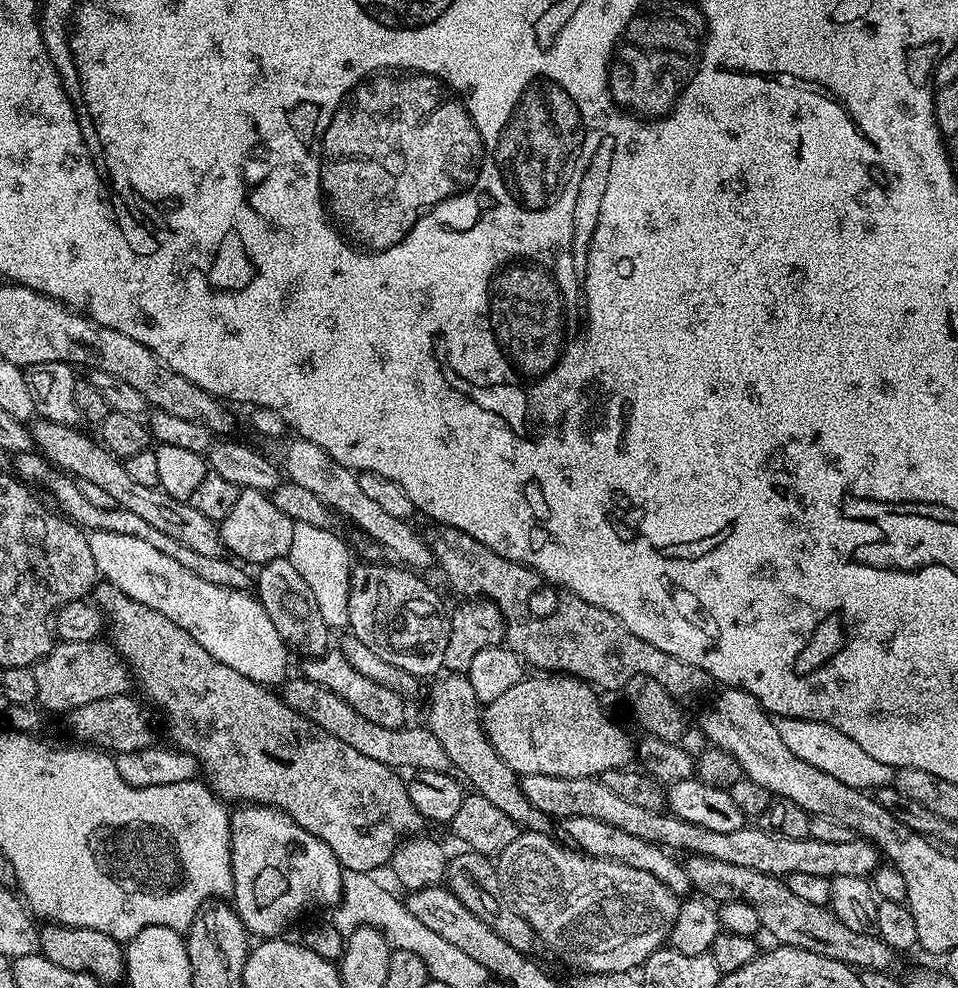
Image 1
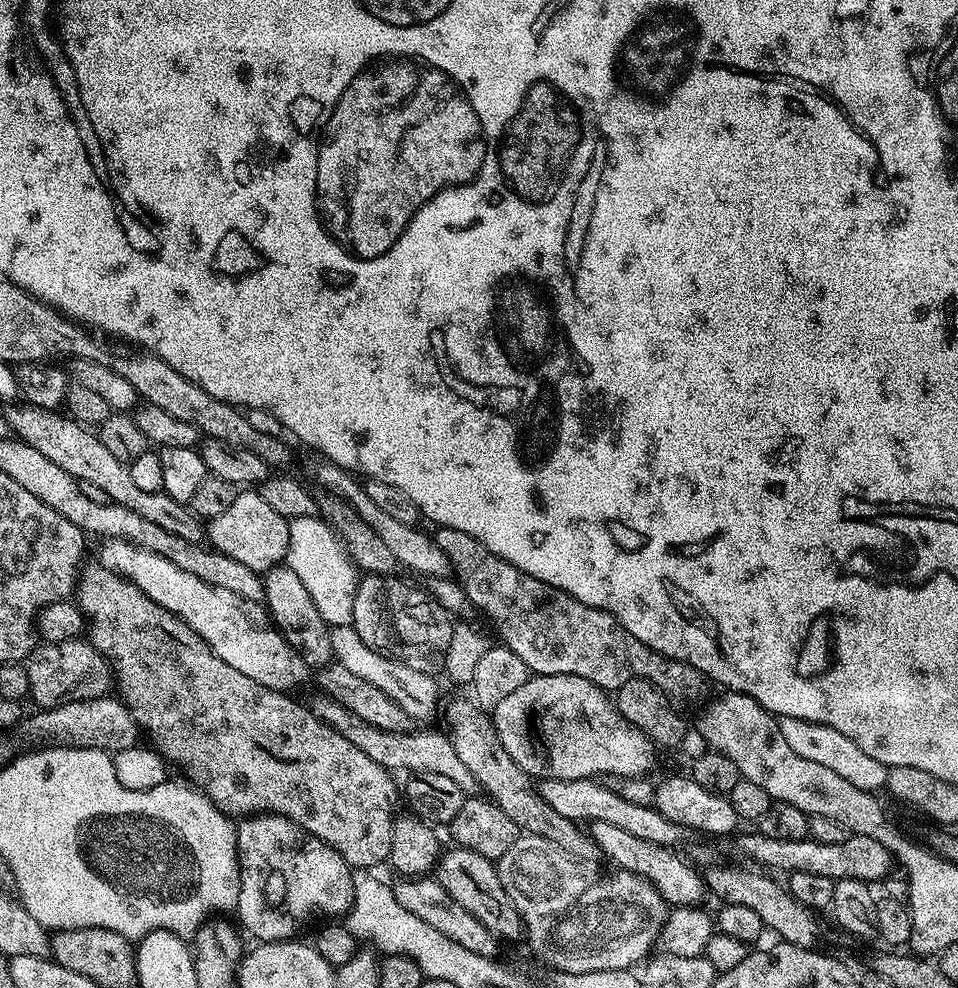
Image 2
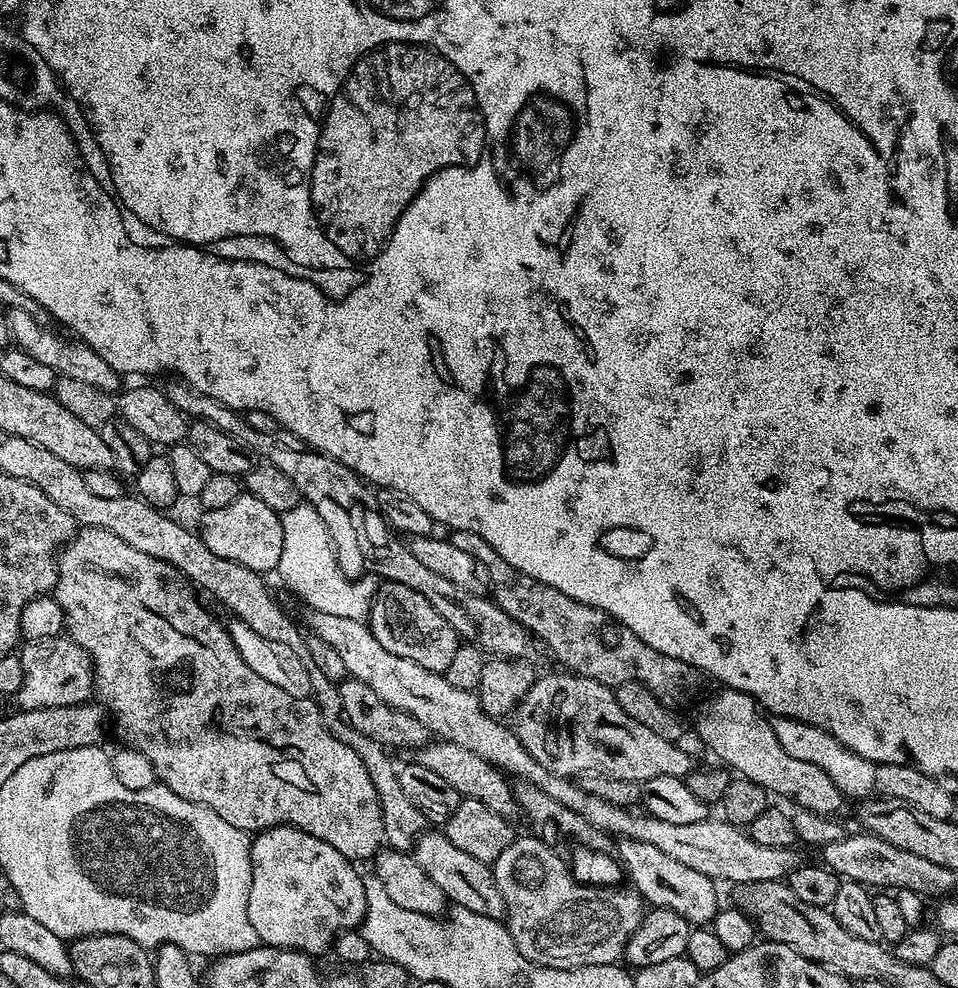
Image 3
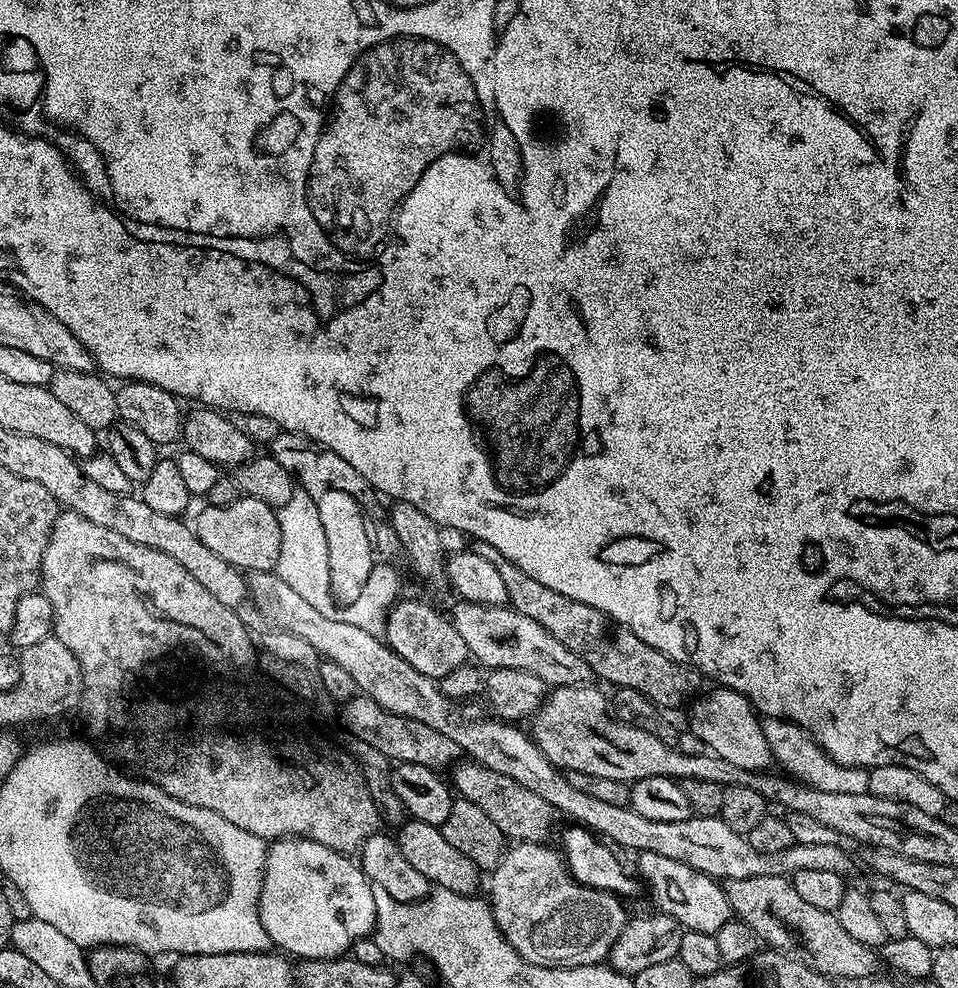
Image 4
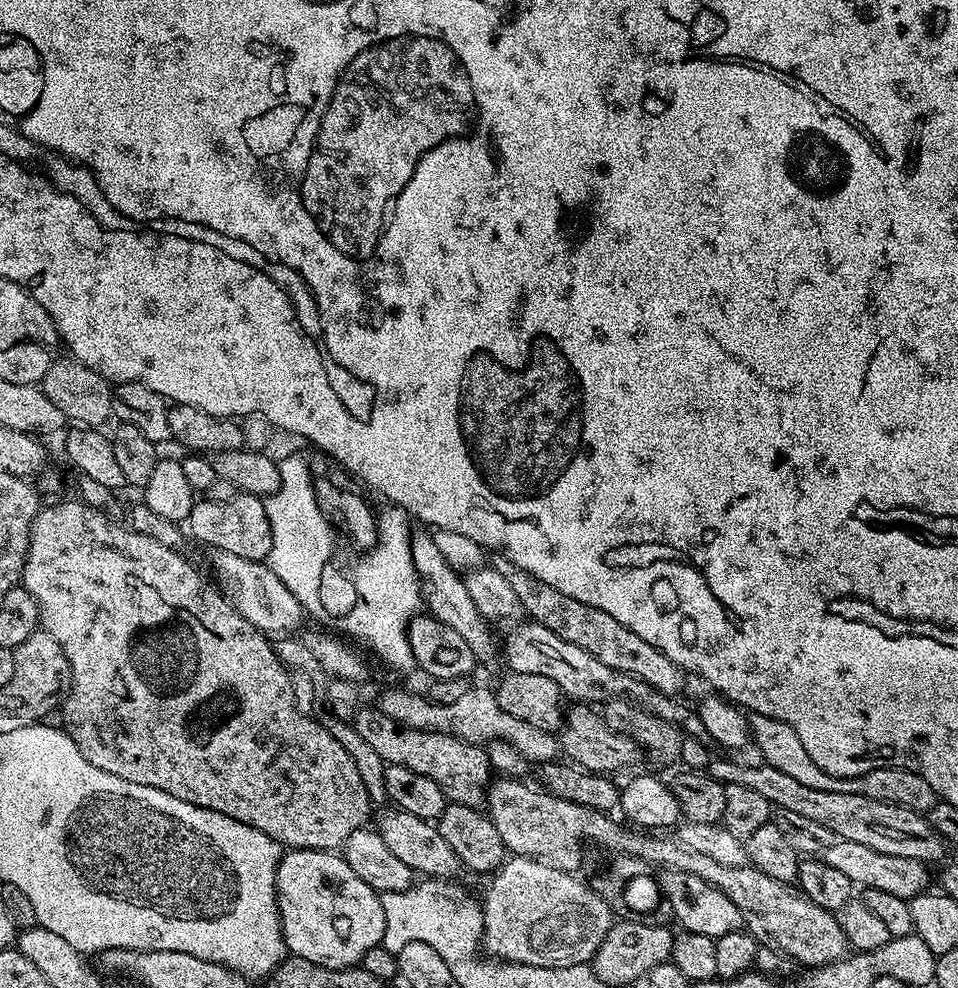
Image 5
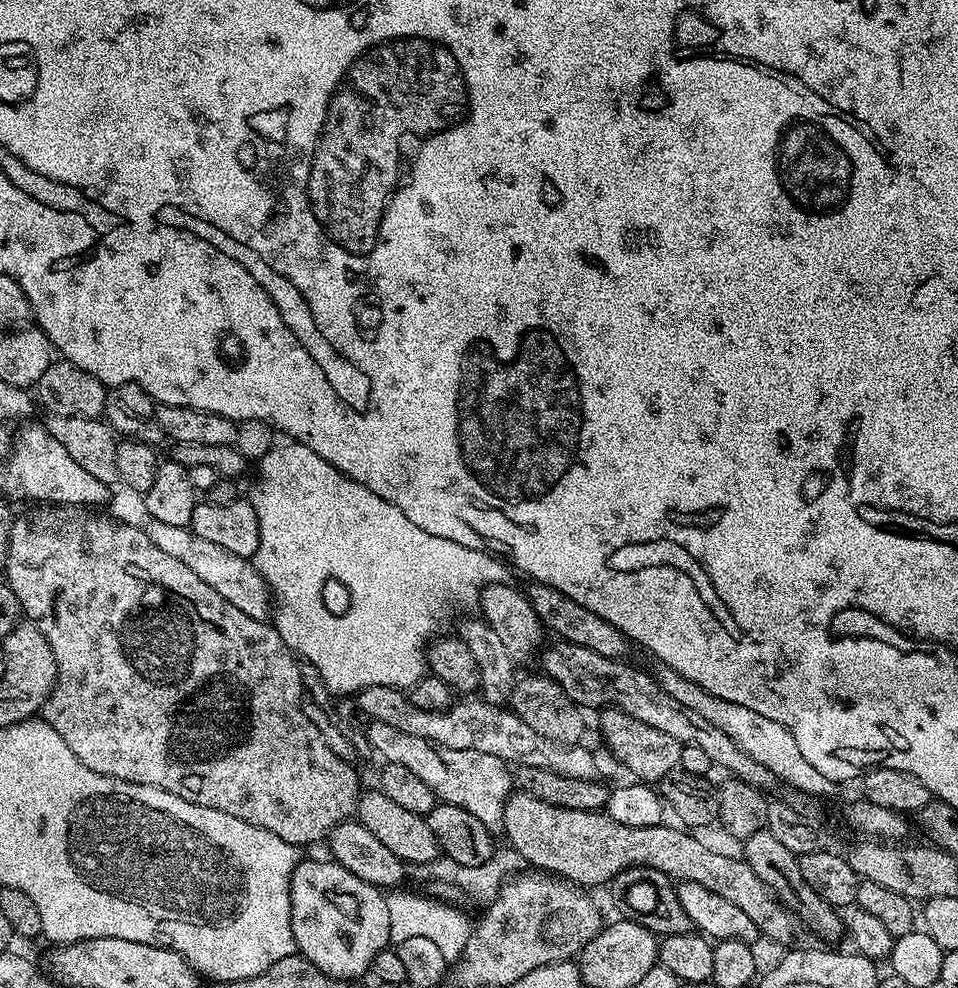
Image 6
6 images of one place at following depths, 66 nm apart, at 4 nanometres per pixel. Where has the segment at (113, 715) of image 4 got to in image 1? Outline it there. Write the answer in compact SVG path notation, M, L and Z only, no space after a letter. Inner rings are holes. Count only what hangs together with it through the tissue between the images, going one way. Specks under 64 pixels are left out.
M107 582L97 583L94 589L94 604L100 609L106 621L106 636L110 644L115 648L116 653L124 659L128 665L129 672L132 673L135 683L140 684L139 695L147 701L153 709L160 708L160 712L164 715L164 720L168 723L168 736L173 745L181 752L188 752L200 764L203 775L206 777L206 783L221 800L231 802L231 800L240 800L244 804L263 804L279 808L290 818L294 818L294 822L298 822L298 826L302 826L310 834L314 834L322 842L326 842L326 846L330 846L330 850L334 850L334 854L338 858L341 868L350 872L367 872L375 873L375 868L380 868L389 863L394 853L396 853L396 845L401 843L405 834L416 834L421 831L422 818L418 814L418 810L414 810L414 806L410 802L410 794L408 793L408 785L402 779L399 780L397 773L385 766L382 762L374 762L374 758L366 758L366 754L362 754L358 750L354 750L354 746L346 746L346 742L342 742L342 738L334 738L334 734L330 734L326 730L322 730L322 726L318 726L314 722L310 722L310 718L306 718L298 712L296 708L292 708L284 701L283 695L277 694L271 687L264 687L261 684L255 684L250 678L243 677L237 671L232 670L229 666L223 665L222 662L216 661L210 654L206 652L186 632L182 627L175 625L174 622L166 618L165 614L160 614L156 610L152 610L149 606L144 606L138 601L131 600L126 593Z

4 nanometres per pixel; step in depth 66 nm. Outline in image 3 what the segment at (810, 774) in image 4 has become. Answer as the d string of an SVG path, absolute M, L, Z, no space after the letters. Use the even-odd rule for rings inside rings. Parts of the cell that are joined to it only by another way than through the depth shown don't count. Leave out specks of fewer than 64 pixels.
M772 716L771 722L774 734L778 736L778 742L782 742L782 750L786 750L790 758L798 758L798 762L808 762L818 770L825 771L830 782L838 786L838 790L849 801L863 802L876 792L874 786L876 765L842 746L842 742L838 742L829 732L818 726L810 726L801 720L791 720L789 716Z

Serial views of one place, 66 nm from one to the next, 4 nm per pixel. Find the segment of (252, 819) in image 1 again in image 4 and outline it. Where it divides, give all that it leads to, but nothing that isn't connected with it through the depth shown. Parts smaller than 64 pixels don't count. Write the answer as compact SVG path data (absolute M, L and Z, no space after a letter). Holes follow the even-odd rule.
M286 836L267 845L259 906L260 921L269 941L281 953L300 960L339 960L351 953L359 940L371 937L376 927L372 883L364 876L359 863L305 836Z

